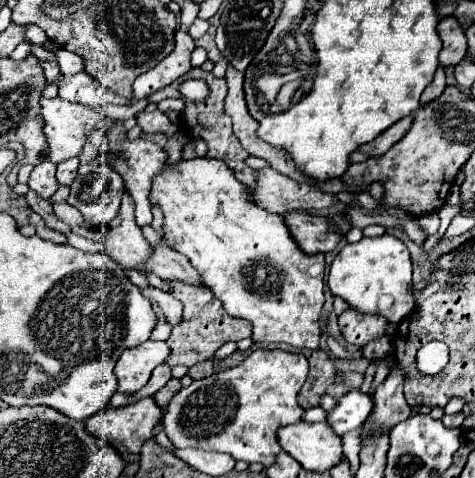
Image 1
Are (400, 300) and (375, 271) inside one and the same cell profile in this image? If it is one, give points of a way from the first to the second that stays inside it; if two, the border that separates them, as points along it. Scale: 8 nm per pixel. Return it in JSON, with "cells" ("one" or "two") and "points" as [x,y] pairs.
{"cells":"one","points":[[392,283]]}

